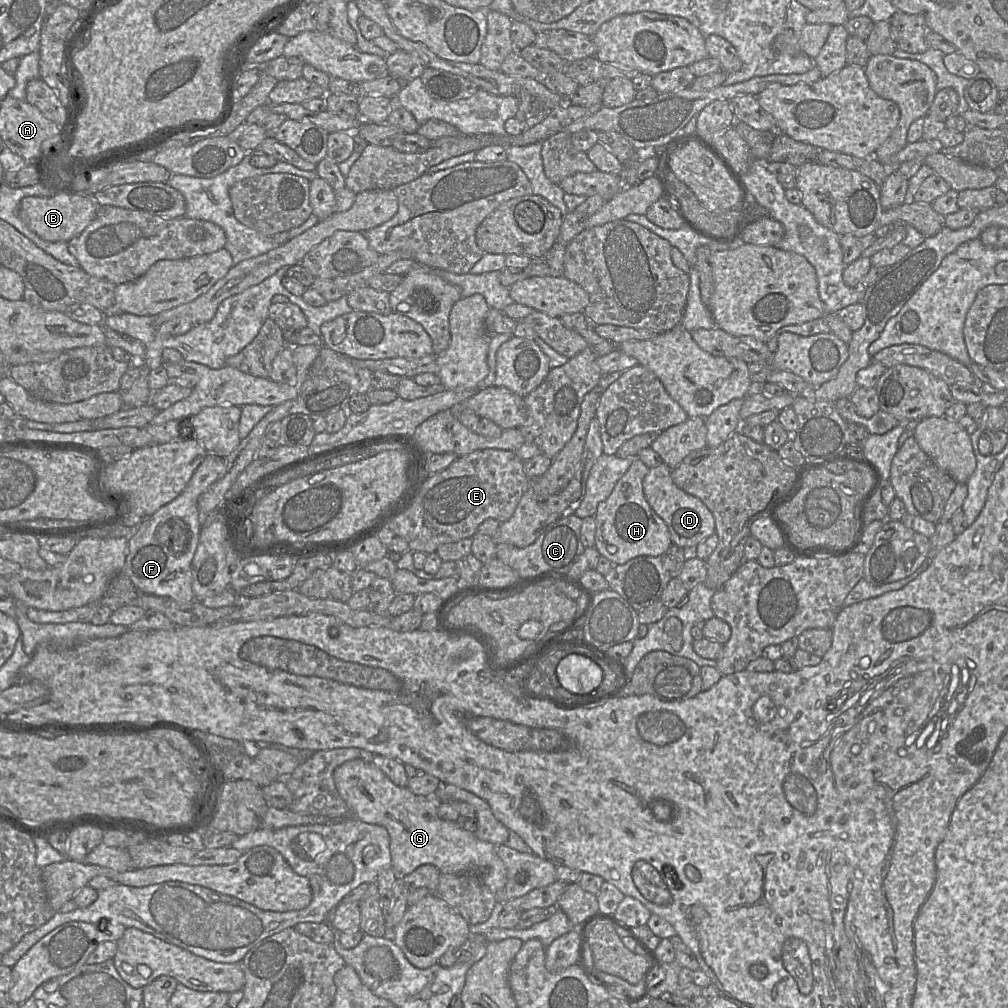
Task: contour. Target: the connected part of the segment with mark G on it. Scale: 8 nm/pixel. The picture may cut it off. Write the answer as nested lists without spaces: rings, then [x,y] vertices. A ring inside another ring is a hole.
[[[361,759],[350,760],[337,767],[333,779],[352,817],[368,824],[383,826],[387,830],[390,837],[391,868],[398,876],[406,876],[425,864],[434,865],[444,874],[474,873],[495,895],[496,901],[500,900],[507,882],[507,869],[497,854],[497,846],[480,840],[474,833],[460,828],[456,822],[441,819],[438,815],[438,802],[433,797],[418,796],[407,787],[397,786],[372,762]]]

